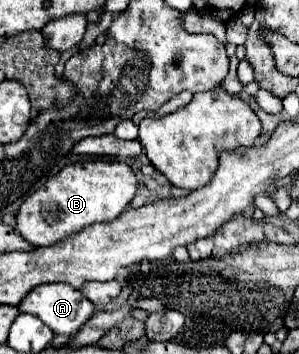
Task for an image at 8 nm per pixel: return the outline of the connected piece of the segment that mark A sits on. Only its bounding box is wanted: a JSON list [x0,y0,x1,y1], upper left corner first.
[19,284,95,336]

